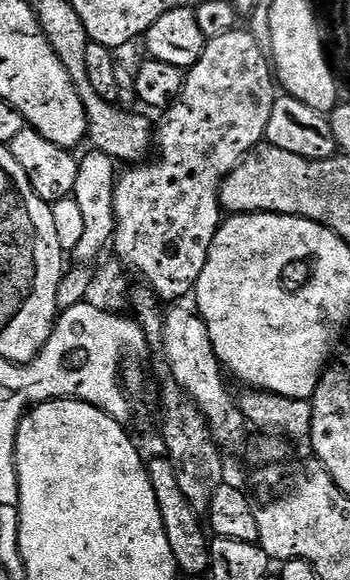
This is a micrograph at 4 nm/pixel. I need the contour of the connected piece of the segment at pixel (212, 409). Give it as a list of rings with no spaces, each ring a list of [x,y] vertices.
[[[174,305],[165,312],[163,323],[164,357],[180,387],[195,402],[207,420],[214,440],[220,445],[236,443],[248,424],[235,398],[226,391],[224,369],[215,355],[207,326],[195,310]]]

